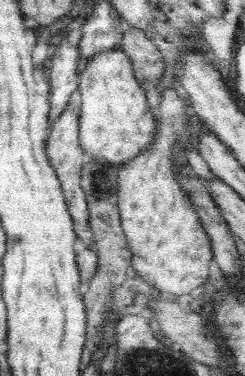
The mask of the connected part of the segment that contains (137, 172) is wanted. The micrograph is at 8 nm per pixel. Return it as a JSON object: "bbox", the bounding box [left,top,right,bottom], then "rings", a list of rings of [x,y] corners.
{"bbox":[116,86,211,299],"rings":[[[175,86],[173,89],[167,87],[163,89],[161,92],[161,101],[158,103],[158,115],[160,115],[160,124],[158,124],[158,128],[156,128],[155,138],[154,141],[145,149],[140,155],[134,157],[134,159],[127,161],[120,165],[116,170],[116,197],[117,197],[117,213],[119,216],[119,225],[121,226],[121,230],[123,231],[123,236],[126,240],[126,247],[128,251],[131,253],[130,263],[131,267],[134,270],[134,273],[145,281],[150,287],[153,287],[156,291],[159,291],[160,295],[163,297],[167,297],[169,299],[176,299],[180,297],[180,295],[188,295],[194,287],[198,287],[206,280],[206,276],[208,275],[208,265],[210,265],[211,259],[211,251],[210,251],[210,242],[198,216],[196,216],[196,212],[194,212],[194,208],[192,208],[192,204],[189,202],[187,198],[186,192],[181,187],[179,187],[179,183],[176,183],[176,176],[175,171],[173,170],[173,165],[175,161],[173,161],[173,153],[172,148],[174,146],[180,146],[181,148],[185,149],[185,153],[189,155],[189,161],[192,164],[196,165],[196,158],[195,158],[195,150],[194,150],[194,143],[190,143],[189,140],[189,131],[187,131],[187,119],[185,119],[185,105],[187,102],[185,101],[184,97],[180,97],[179,93],[175,92]]]}

